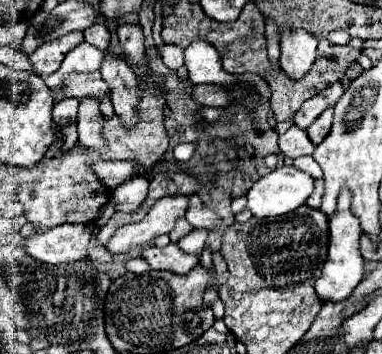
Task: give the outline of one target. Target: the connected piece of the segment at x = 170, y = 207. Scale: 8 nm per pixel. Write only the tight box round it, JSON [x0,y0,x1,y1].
[108,195,188,253]

